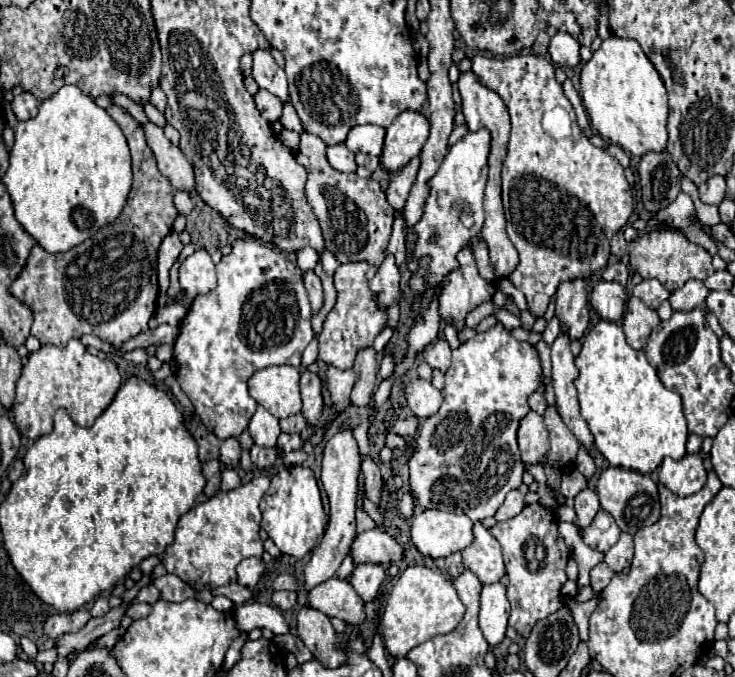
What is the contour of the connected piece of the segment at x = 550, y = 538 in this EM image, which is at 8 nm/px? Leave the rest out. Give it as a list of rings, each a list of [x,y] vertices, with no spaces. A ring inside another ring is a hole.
[[[528,504],[518,516],[496,522],[490,528],[490,534],[500,542],[506,572],[510,578],[508,584],[508,600],[512,604],[510,626],[522,634],[524,638],[536,624],[536,620],[556,612],[562,606],[560,586],[566,578],[566,562],[570,558],[570,550],[558,534],[558,520],[554,514],[546,512],[540,504]]]

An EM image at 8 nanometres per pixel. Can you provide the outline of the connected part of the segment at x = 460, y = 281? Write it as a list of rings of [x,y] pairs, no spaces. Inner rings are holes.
[[[470,250],[458,252],[460,268],[448,276],[448,286],[440,294],[440,316],[460,332],[466,324],[464,318],[482,302],[492,300],[494,284],[480,278],[474,254]]]

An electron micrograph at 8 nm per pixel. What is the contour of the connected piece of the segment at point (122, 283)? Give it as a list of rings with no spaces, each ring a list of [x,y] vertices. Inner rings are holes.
[[[120,106],[108,108],[108,114],[122,128],[132,152],[134,184],[128,204],[112,224],[100,228],[92,238],[68,252],[50,254],[42,246],[32,248],[24,272],[10,286],[10,292],[34,310],[32,334],[42,344],[64,346],[70,338],[92,334],[112,346],[120,346],[146,332],[148,320],[156,310],[156,256],[178,216],[172,202],[176,190],[156,168],[156,158],[146,144],[142,124]]]

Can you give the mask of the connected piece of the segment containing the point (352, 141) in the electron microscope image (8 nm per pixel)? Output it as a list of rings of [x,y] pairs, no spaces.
[[[366,124],[366,126],[354,126],[352,132],[348,132],[346,146],[352,152],[366,152],[372,156],[382,154],[382,144],[384,144],[384,128]]]

